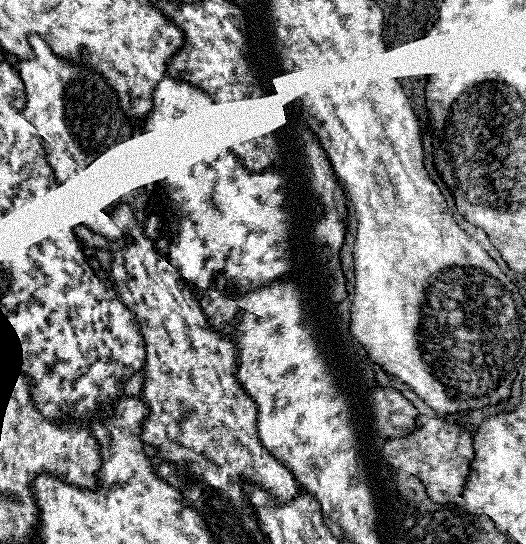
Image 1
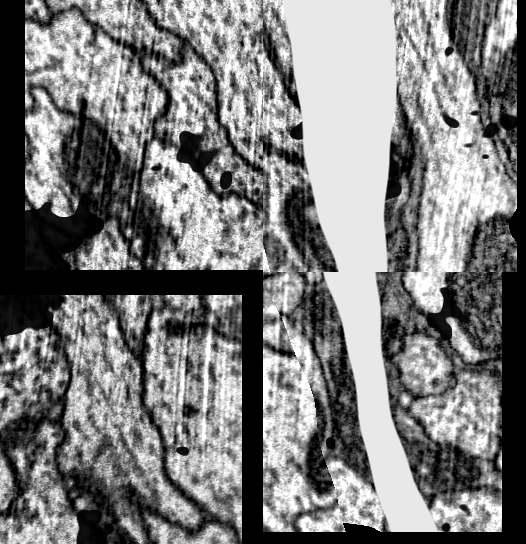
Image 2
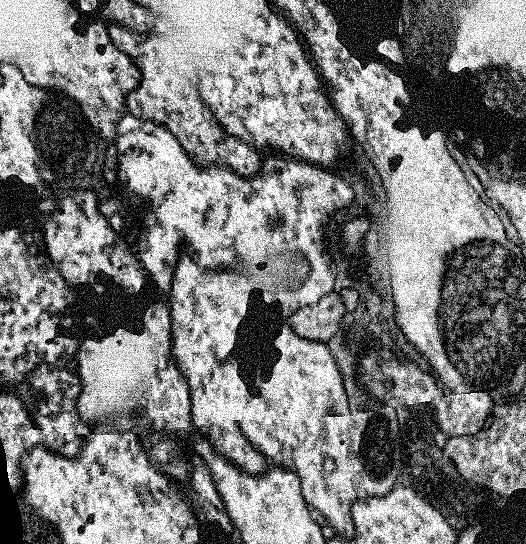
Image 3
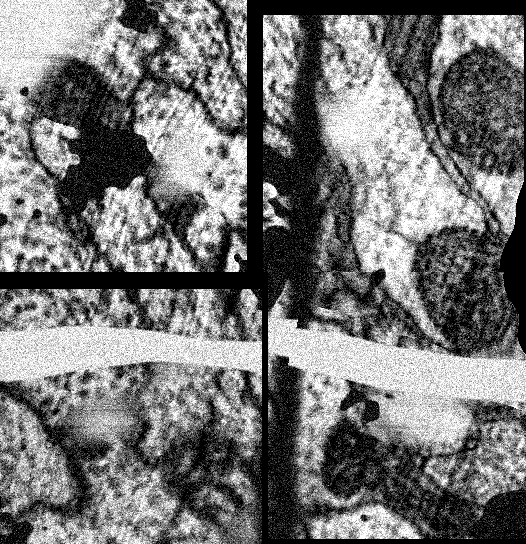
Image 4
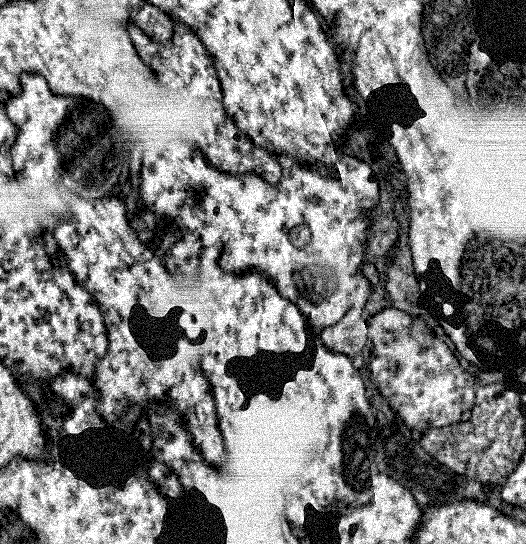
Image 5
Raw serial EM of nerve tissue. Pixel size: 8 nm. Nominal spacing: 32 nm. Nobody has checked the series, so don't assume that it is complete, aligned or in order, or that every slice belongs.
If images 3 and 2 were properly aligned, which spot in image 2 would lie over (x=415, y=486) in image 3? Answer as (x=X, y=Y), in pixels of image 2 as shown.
(x=347, y=456)

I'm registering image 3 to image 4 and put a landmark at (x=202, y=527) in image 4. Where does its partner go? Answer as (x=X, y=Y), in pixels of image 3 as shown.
(x=167, y=484)

